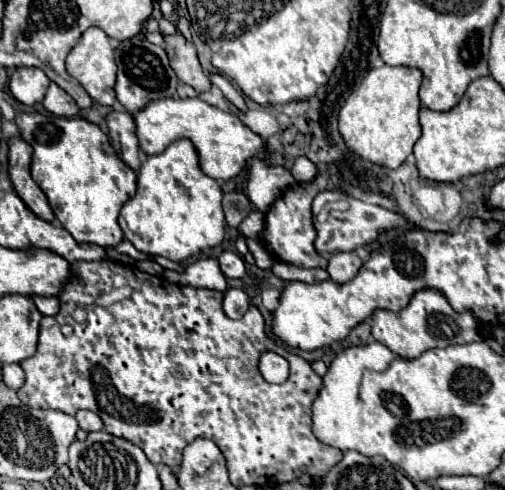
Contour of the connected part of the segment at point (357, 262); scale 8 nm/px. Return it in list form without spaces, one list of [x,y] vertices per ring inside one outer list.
[[[349,251],[349,253],[335,253],[331,259],[329,259],[329,275],[335,283],[347,283],[351,281],[359,267],[363,265],[363,261],[359,259],[359,255],[355,251]]]

